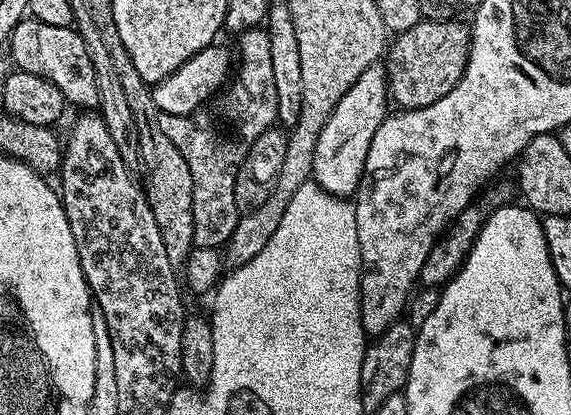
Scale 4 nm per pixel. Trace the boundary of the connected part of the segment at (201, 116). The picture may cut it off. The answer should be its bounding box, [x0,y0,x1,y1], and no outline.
[156,28,278,250]

